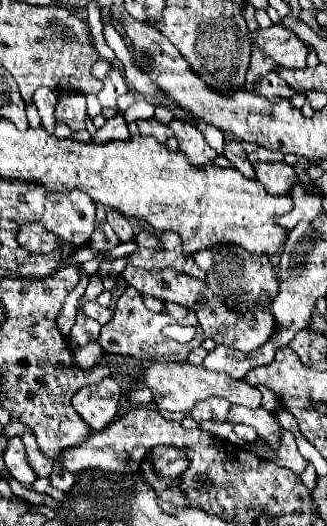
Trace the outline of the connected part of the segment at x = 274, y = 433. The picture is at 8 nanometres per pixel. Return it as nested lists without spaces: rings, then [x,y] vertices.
[[[232,405],[230,413],[228,413],[228,421],[230,423],[244,423],[244,425],[250,425],[258,431],[258,435],[274,449],[280,447],[280,431],[282,431],[282,425],[278,421],[278,417],[270,411],[266,411],[264,407],[258,407],[258,409],[248,409],[248,407],[242,407],[242,405]]]

